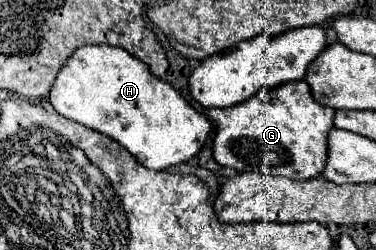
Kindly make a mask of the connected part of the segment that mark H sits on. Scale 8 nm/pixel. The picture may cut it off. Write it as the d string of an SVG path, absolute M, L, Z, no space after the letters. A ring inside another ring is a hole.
M117 46L77 48L63 62L49 102L61 116L119 142L149 170L167 170L187 162L201 150L211 132L211 122L171 84L153 76L147 64Z

